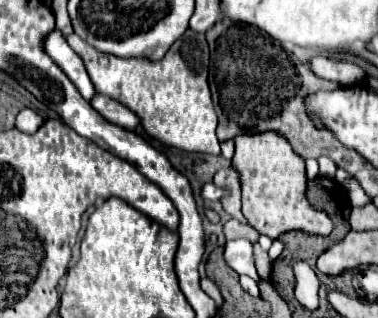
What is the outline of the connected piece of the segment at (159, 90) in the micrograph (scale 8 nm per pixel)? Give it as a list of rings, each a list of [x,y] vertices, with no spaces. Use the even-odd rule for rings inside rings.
[[[186,30],[184,36],[180,36],[170,50],[164,54],[164,58],[160,58],[160,62],[144,62],[144,58],[116,58],[114,54],[104,54],[100,50],[96,50],[94,46],[88,46],[78,34],[70,34],[68,36],[68,44],[82,56],[84,66],[96,86],[96,90],[100,94],[106,94],[122,104],[126,104],[128,108],[132,108],[140,120],[144,130],[174,148],[180,150],[188,150],[188,152],[202,152],[202,154],[220,154],[220,142],[216,138],[216,112],[212,106],[212,96],[210,96],[210,88],[208,88],[208,68],[210,68],[210,58],[208,58],[208,44],[204,34],[194,32],[194,30]]]

